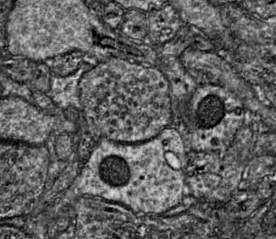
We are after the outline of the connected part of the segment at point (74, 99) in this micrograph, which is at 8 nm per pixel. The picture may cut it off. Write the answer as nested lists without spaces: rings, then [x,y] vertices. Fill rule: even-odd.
[[[82,62],[78,69],[65,77],[52,74],[50,77],[50,89],[47,95],[61,109],[69,106],[79,111],[79,118],[76,120],[79,130],[72,135],[73,150],[78,148],[79,139],[82,133],[87,132],[87,125],[82,113],[82,104],[80,101],[79,81],[82,75],[91,70],[94,66],[89,63]]]

